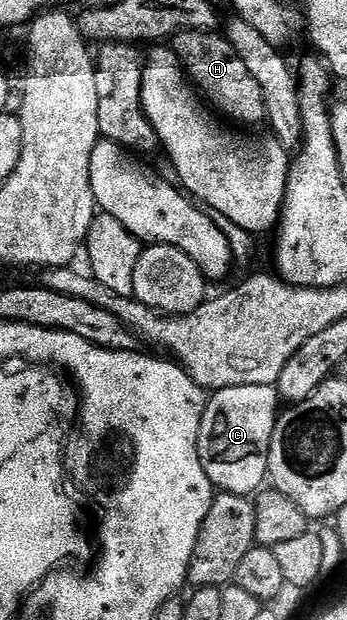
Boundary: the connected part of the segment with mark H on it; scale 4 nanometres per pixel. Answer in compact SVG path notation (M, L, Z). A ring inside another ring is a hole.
M178 32L172 37L172 47L191 85L219 117L235 120L238 124L261 125L265 121L266 107L260 85L244 67L244 62L240 62L240 54L232 50L225 35L218 32Z

